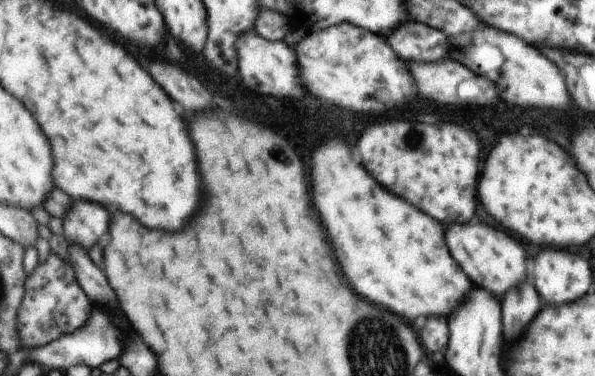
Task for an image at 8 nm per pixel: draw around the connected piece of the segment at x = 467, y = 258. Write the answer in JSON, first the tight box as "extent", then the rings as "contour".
{"extent":[447,223,525,297],"contour":[[[463,223],[463,225],[451,225],[447,229],[447,245],[451,245],[451,253],[455,253],[455,261],[467,269],[467,277],[475,281],[481,289],[491,289],[495,297],[503,297],[507,289],[517,287],[525,281],[525,251],[509,237],[505,231],[483,225],[483,223]]]}

